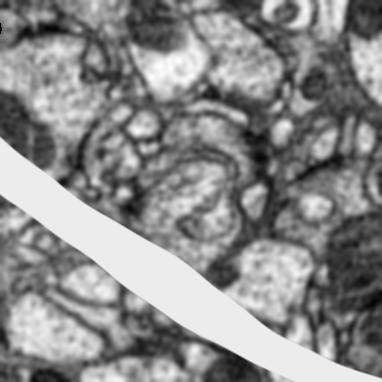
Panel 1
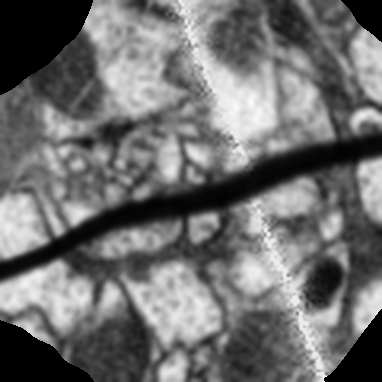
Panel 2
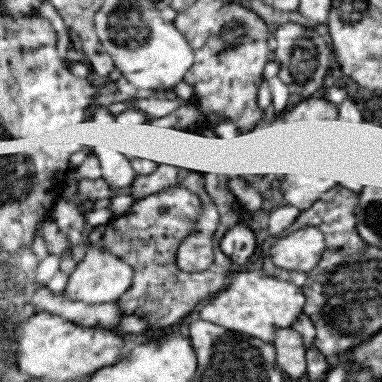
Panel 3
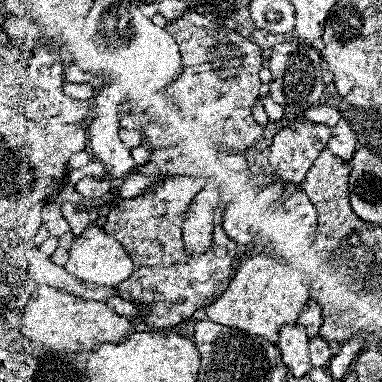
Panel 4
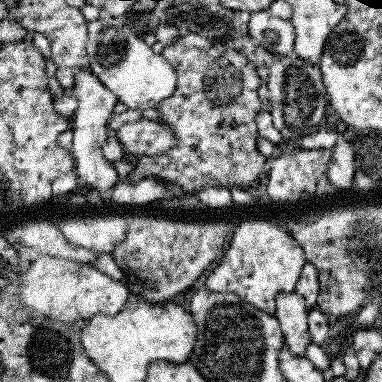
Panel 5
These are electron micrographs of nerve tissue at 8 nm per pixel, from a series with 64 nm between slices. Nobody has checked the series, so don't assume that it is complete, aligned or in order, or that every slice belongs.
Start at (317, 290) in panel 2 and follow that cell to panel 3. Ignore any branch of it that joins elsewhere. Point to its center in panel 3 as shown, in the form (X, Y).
(380, 222)

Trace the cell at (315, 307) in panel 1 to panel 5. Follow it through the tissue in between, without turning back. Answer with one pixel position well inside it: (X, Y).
(308, 284)

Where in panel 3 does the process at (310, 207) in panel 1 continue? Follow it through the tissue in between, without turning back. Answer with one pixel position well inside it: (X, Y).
(301, 251)

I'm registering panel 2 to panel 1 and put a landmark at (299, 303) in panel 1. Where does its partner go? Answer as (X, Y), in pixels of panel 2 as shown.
(189, 348)

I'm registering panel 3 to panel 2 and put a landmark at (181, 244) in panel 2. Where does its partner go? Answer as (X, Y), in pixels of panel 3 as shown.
(233, 270)

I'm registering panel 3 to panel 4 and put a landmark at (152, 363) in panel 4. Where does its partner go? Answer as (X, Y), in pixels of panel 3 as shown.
(147, 372)

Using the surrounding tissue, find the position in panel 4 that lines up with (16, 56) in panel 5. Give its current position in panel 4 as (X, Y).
(28, 44)

